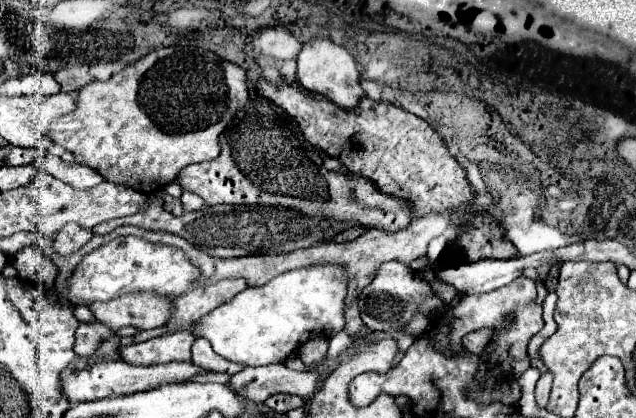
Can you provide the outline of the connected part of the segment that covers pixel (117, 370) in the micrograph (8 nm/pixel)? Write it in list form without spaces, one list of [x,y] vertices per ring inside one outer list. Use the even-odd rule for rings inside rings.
[[[108,360],[94,364],[92,368],[86,368],[82,372],[66,374],[62,380],[62,390],[68,396],[70,402],[88,402],[88,400],[100,400],[108,396],[126,396],[150,388],[158,388],[162,384],[170,382],[190,382],[198,374],[208,374],[210,370],[196,366],[192,362],[168,362],[168,364],[154,364],[154,366],[132,366],[124,360]]]

